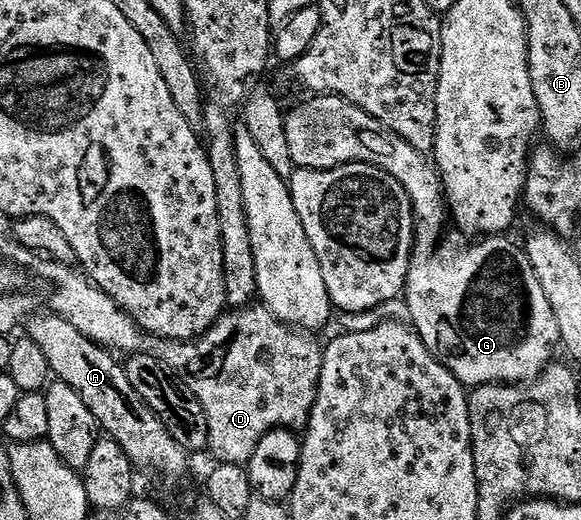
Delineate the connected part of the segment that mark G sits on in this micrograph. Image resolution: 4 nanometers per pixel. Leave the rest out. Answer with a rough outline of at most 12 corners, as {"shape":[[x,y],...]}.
{"shape":[[343,98],[286,114],[297,169],[369,163],[414,203],[404,299],[467,388],[525,384],[560,339],[525,249],[447,258],[433,161]]}

